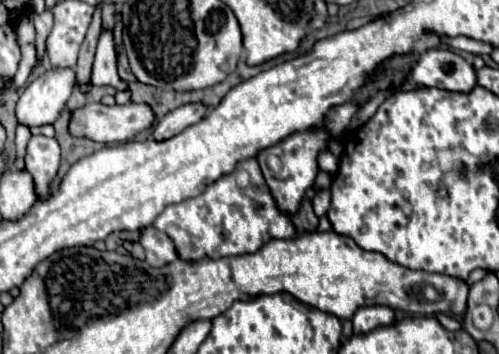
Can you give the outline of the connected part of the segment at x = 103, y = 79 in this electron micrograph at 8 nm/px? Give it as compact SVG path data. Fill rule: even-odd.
M103 31L99 37L91 83L93 85L113 85L118 91L129 89L128 84L119 79L117 75L117 57L113 49L113 37L109 31Z

